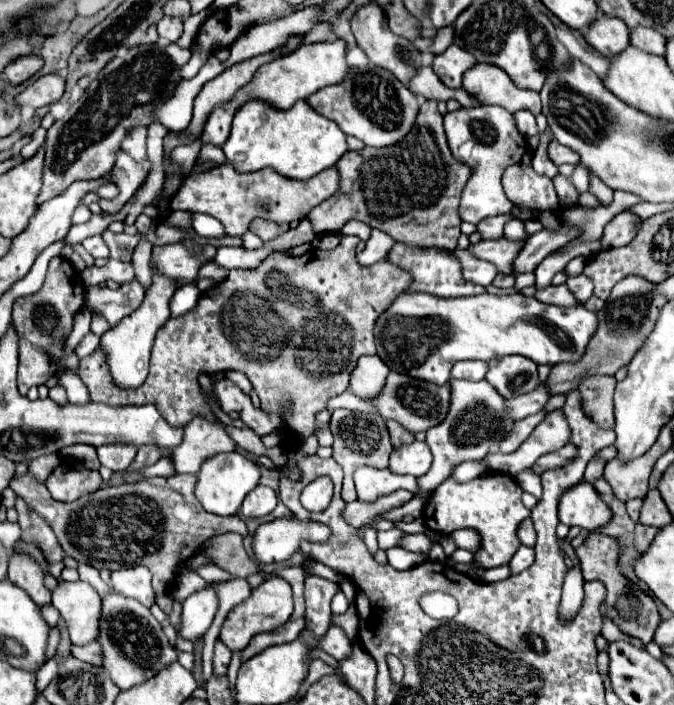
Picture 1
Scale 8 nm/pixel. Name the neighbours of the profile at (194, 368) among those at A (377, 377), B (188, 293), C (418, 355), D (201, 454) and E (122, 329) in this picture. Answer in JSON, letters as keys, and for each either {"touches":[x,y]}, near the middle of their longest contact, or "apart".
{"A":{"touches":[355,366]},"B":{"touches":[189,310]},"C":{"touches":[377,320]},"D":{"touches":[201,415]},"E":{"touches":[148,363]}}

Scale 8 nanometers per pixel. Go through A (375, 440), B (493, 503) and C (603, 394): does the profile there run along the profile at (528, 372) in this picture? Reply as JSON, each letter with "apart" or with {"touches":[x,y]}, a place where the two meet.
{"A":"apart","B":"apart","C":"apart"}

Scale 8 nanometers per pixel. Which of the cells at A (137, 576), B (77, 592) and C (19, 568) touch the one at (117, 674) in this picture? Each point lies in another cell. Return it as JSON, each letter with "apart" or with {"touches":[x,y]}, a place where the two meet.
{"A":{"touches":[133,598]},"B":{"touches":[99,618]},"C":"apart"}

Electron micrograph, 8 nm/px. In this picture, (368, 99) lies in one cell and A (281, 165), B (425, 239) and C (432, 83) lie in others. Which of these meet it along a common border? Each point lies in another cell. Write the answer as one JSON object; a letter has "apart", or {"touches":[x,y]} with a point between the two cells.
{"A":{"touches":[326,117]},"B":{"touches":[398,141]},"C":{"touches":[412,91]}}

